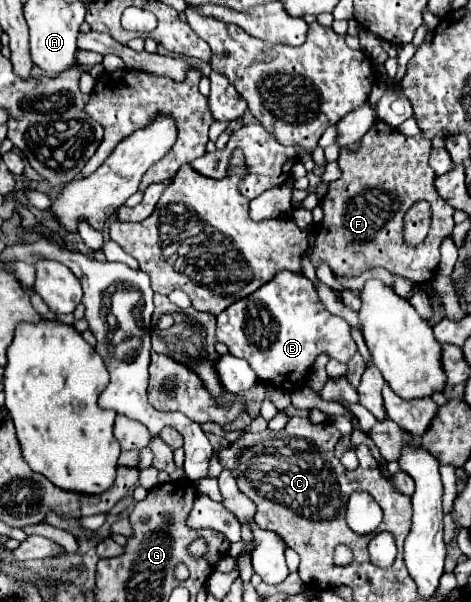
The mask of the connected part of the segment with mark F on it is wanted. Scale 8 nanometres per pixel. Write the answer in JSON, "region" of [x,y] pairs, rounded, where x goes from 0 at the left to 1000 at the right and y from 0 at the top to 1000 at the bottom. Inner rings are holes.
{"region":[[[798,196],[790,213],[769,226],[760,249],[743,252],[739,246],[726,246],[718,259],[718,276],[726,282],[726,296],[713,302],[701,302],[696,319],[679,336],[684,349],[688,349],[684,375],[696,389],[675,389],[671,409],[662,415],[667,422],[658,419],[667,442],[679,432],[692,432],[696,442],[705,445],[705,452],[722,455],[722,458],[760,458],[781,445],[815,442],[820,449],[862,458],[883,472],[913,465],[921,458],[917,449],[926,449],[930,435],[934,435],[934,405],[951,389],[960,389],[960,379],[964,379],[964,365],[960,365],[964,346],[943,329],[934,329],[930,319],[921,316],[926,289],[909,272],[913,249],[917,249],[917,236],[909,229],[900,229],[900,226],[866,229],[807,196]],[[883,332],[909,332],[921,346],[921,359],[917,359],[917,372],[913,372],[913,385],[909,385],[904,399],[870,412],[854,399],[854,359],[866,349],[866,342],[875,342]]]}

